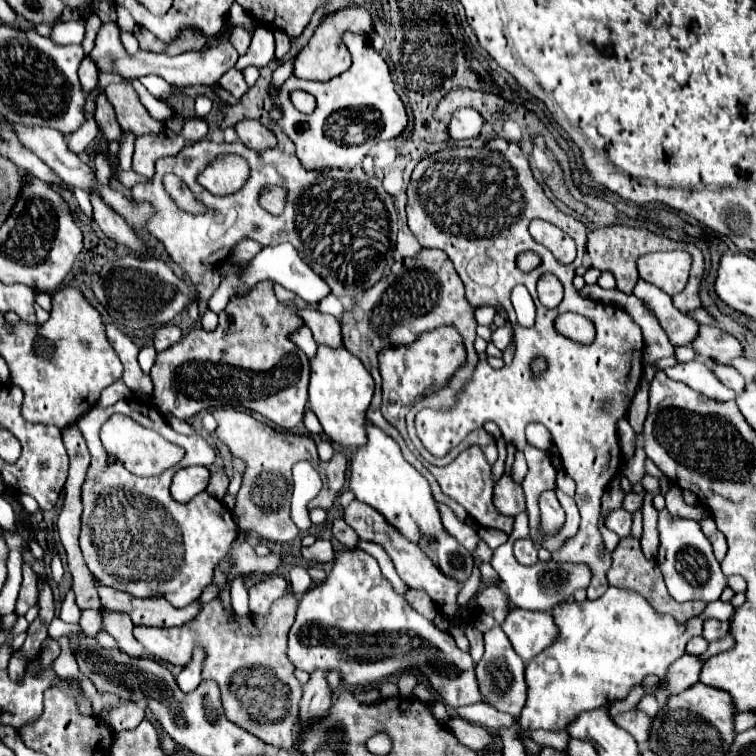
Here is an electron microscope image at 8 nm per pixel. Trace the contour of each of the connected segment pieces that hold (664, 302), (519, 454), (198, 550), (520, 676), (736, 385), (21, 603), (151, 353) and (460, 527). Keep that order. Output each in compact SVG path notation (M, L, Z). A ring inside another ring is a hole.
M644 279L636 283L634 295L640 297L650 309L654 309L662 329L668 333L674 345L692 345L692 341L698 337L698 321L694 321L690 315L680 313L674 307L670 295L666 295L662 289L656 289Z
M516 451L516 455L514 455L514 481L516 483L522 483L522 479L524 479L524 475L526 475L526 459L524 459L524 453L522 451Z
M122 399L116 405L106 407L104 411L94 407L92 411L88 411L88 415L84 415L84 419L80 419L78 427L80 427L80 433L86 439L86 445L88 445L90 455L92 455L92 463L90 463L86 481L82 485L84 513L82 513L82 531L80 531L80 549L82 549L82 555L84 555L84 561L86 561L88 569L96 575L96 579L100 579L100 583L122 589L122 591L128 591L130 595L136 595L136 597L156 597L156 595L160 595L160 597L168 599L174 607L190 605L192 601L196 601L202 595L204 587L212 581L214 569L220 563L220 557L224 557L228 553L232 541L238 535L238 527L234 523L234 515L207 491L199 493L190 503L178 503L170 495L170 483L172 483L172 475L180 467L190 467L190 465L208 467L208 465L212 465L214 457L216 457L214 449L200 435L184 437L184 435L176 433L166 423L164 415L156 407L152 407L150 403L138 401L138 399ZM114 413L124 413L124 415L132 417L134 421L142 423L144 427L154 429L156 433L160 433L170 443L182 447L186 453L184 453L182 461L178 463L178 467L170 467L162 475L156 475L156 477L136 477L136 475L128 473L126 467L120 461L116 461L108 467L106 465L108 455L106 455L106 451L102 447L102 441L100 441L100 427Z
M496 625L484 633L484 643L486 643L486 651L484 651L482 661L476 665L476 675L480 679L480 689L484 691L486 703L494 705L500 711L520 711L524 707L526 695L528 695L528 685L524 679L524 669L526 669L524 661L512 649L512 643L508 641L508 637L500 625Z
M714 363L714 367L712 367L712 371L714 371L714 375L726 385L726 387L730 387L730 389L734 389L736 393L738 391L744 391L744 385L746 385L746 381L744 381L744 377L734 369L734 367L730 367L730 365L720 365L720 363Z
M24 565L22 573L24 573L24 581L20 587L18 601L16 601L16 615L24 615L30 607L34 607L38 603L38 579L36 579L34 571L28 565Z
M146 345L140 349L140 355L138 355L138 361L140 361L140 367L144 373L150 373L154 361L156 361L156 349L154 345Z
M436 503L436 507L438 507L440 519L442 519L446 531L452 533L452 537L454 537L460 545L464 545L470 553L474 553L476 547L478 547L478 543L480 543L480 537L478 537L476 529L470 527L468 523L464 523L464 521L460 521L460 519L448 509L448 505L444 505L444 503Z

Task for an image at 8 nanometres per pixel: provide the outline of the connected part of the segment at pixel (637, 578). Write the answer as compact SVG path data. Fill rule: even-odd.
M632 535L620 539L620 545L618 549L612 553L612 567L608 571L608 583L610 585L618 585L618 587L628 587L628 589L636 589L636 591L642 591L642 595L650 601L650 605L660 611L660 613L668 613L676 619L690 619L692 615L700 615L700 611L704 611L706 603L700 603L700 601L686 601L686 603L678 603L674 601L664 583L662 583L662 575L660 575L660 569L656 567L654 561L648 561L644 555L642 555L642 547L640 547L640 539L634 539Z

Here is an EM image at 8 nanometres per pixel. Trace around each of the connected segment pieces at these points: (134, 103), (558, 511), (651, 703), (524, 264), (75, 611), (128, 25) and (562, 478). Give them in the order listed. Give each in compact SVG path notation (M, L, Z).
M108 85L105 94L116 111L122 131L130 129L136 137L160 131L160 121L150 117L132 85Z
M544 491L538 497L540 503L540 517L542 517L542 531L556 533L564 523L564 509L560 507L554 491Z
M644 695L638 703L638 709L642 709L642 711L648 711L651 717L654 717L658 711L660 711L660 703L658 703L658 699L656 699L653 695Z
M521 253L517 259L517 265L522 271L531 271L540 263L540 257L534 253Z
M70 589L62 601L62 611L60 611L60 619L66 623L77 623L81 615L81 610L74 605L74 591Z
M116 7L116 11L118 11L118 25L120 25L120 29L122 31L132 31L136 27L136 21L130 15L130 11L124 9L124 7Z
M560 471L560 473L556 475L556 485L558 485L558 489L562 489L564 493L568 493L570 497L574 495L574 481L572 481L568 475L564 475L564 471Z

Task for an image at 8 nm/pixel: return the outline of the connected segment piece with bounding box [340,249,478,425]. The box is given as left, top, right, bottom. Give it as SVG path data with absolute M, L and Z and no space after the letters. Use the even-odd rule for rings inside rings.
M422 249L414 257L406 257L396 261L384 277L364 291L364 295L340 317L342 323L342 341L344 347L356 355L364 367L370 371L370 375L376 379L376 393L374 399L366 411L366 419L376 425L376 409L380 407L380 373L378 373L378 363L376 355L382 347L394 343L412 343L420 333L436 329L440 325L454 325L466 345L468 353L468 363L454 375L454 379L444 387L442 395L454 397L458 391L472 379L474 369L478 365L478 353L474 349L474 339L476 339L476 319L474 319L474 307L468 303L464 295L464 283L458 277L452 261L448 255L440 249Z

